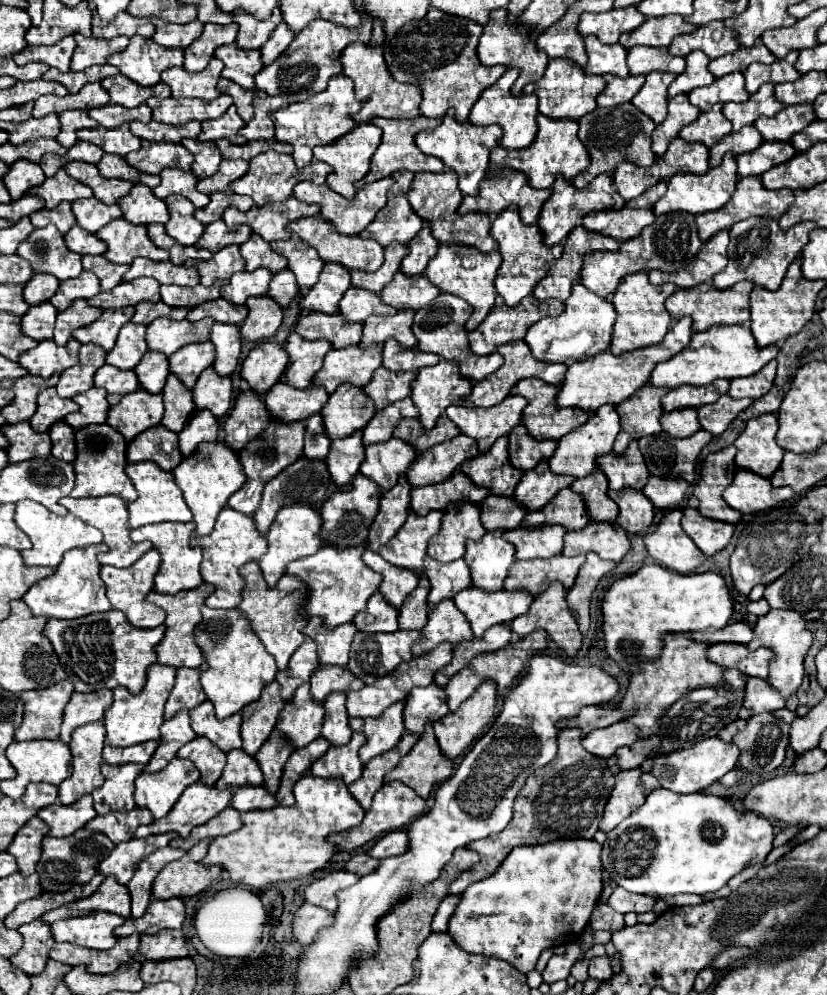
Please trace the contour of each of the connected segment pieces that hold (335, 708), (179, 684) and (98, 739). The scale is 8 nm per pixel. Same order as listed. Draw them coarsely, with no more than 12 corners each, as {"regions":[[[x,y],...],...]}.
{"regions":[[[346,692],[324,700],[322,736],[348,744],[352,730],[346,712]],[[180,668],[166,702],[166,720],[180,708],[190,710],[206,700],[200,672]],[[106,728],[72,732],[72,776],[58,786],[62,804],[104,784],[100,772]]]}

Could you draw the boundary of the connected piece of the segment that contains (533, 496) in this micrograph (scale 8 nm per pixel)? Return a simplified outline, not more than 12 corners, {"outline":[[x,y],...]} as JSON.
{"outline":[[542,460],[524,472],[514,498],[528,510],[546,506],[574,476],[558,476]]}

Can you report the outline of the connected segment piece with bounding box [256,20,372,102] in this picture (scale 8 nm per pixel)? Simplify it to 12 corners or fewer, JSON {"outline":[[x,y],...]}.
{"outline":[[314,20],[256,76],[256,88],[308,100],[342,72],[372,22]]}

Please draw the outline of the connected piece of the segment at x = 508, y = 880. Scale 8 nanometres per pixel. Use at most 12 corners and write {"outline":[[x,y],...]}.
{"outline":[[594,840],[518,846],[470,884],[458,948],[528,974],[602,894]]}

